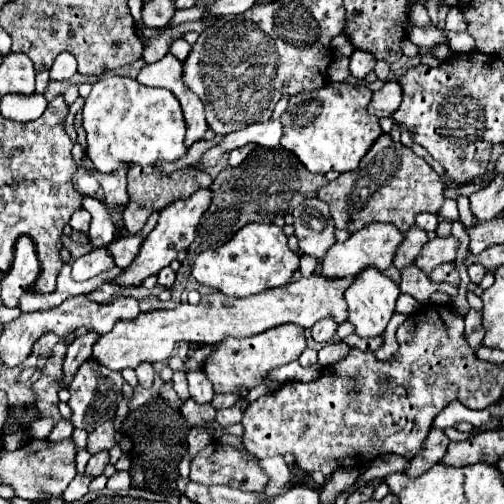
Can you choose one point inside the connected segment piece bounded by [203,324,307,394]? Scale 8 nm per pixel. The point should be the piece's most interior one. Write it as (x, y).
(238, 362)

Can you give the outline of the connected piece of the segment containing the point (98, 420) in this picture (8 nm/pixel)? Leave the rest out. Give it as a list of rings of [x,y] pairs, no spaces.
[[[91,358],[85,360],[79,366],[79,370],[75,372],[73,382],[69,384],[69,392],[71,392],[69,406],[73,410],[73,416],[71,416],[73,426],[75,428],[83,428],[87,432],[93,432],[99,424],[103,424],[105,420],[113,418],[115,412],[117,412],[117,404],[123,400],[121,386],[123,386],[121,372],[109,370],[107,366],[99,364],[97,360],[91,360]]]

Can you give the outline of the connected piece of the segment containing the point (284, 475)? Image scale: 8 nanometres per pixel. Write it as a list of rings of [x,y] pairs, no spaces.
[[[281,456],[257,458],[257,464],[261,466],[270,480],[265,488],[265,496],[277,496],[277,494],[287,492],[291,488],[291,484],[293,484],[291,472]]]

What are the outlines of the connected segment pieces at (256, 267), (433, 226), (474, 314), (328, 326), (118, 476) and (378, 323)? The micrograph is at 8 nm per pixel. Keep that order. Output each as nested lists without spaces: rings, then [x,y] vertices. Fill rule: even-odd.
[[[247,224],[225,246],[217,250],[203,250],[195,258],[193,276],[201,286],[211,286],[233,296],[253,296],[275,286],[285,286],[297,268],[299,256],[291,252],[279,226]]]
[[[421,214],[421,216],[417,216],[417,222],[415,222],[417,226],[421,226],[423,230],[427,230],[427,232],[435,232],[437,230],[437,226],[439,226],[439,216],[437,214]]]
[[[471,308],[471,310],[469,310],[469,314],[465,316],[465,334],[467,334],[467,336],[471,336],[475,328],[483,328],[481,324],[483,324],[483,314]]]
[[[323,318],[323,320],[319,320],[319,322],[311,328],[311,336],[313,336],[313,340],[317,340],[317,342],[329,342],[331,336],[335,334],[337,326],[339,326],[339,324],[337,324],[333,318]]]
[[[116,471],[108,478],[106,487],[115,492],[127,490],[131,486],[131,476],[128,471]]]
[[[371,266],[371,268],[365,268],[361,274],[357,274],[353,284],[345,290],[345,302],[349,306],[347,320],[355,326],[355,334],[363,338],[379,336],[395,312],[397,296],[399,296],[399,286],[391,278],[383,276],[377,268]]]

